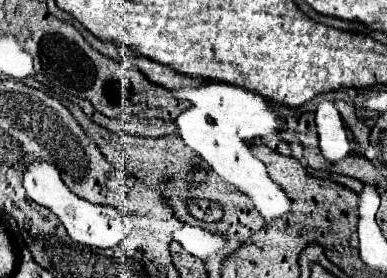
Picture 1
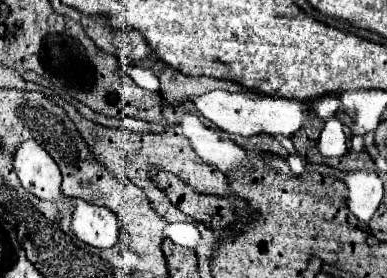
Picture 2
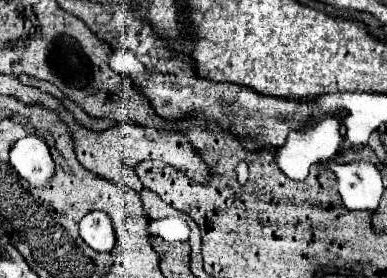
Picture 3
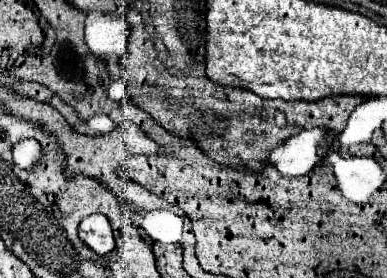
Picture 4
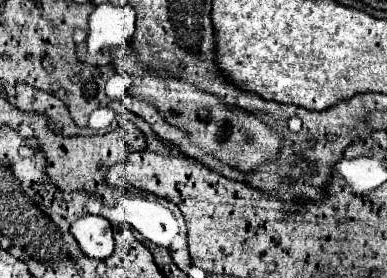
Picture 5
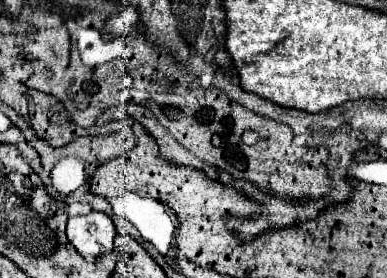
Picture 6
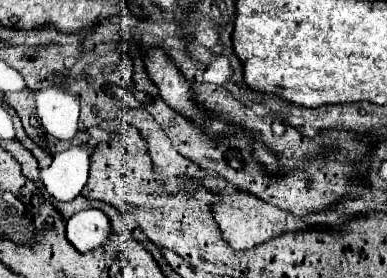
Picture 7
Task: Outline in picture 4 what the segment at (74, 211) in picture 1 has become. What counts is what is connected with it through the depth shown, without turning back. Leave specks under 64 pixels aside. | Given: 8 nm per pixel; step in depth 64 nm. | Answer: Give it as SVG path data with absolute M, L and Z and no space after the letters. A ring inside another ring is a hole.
M24 138L20 140L14 148L12 148L12 158L14 158L14 164L18 168L24 168L24 170L34 170L36 166L40 166L40 162L44 160L44 150L40 146L38 140L34 138ZM90 214L78 226L78 234L84 244L96 254L108 254L114 248L112 224L104 214Z

